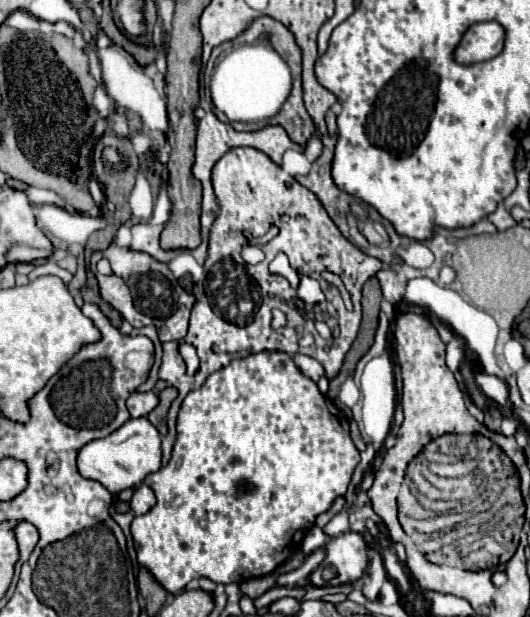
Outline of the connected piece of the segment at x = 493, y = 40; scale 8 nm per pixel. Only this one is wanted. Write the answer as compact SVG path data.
M491 20L473 24L467 34L463 36L459 48L455 50L455 58L461 64L473 64L483 62L489 58L495 58L505 44L505 28Z

